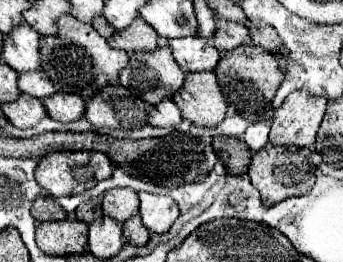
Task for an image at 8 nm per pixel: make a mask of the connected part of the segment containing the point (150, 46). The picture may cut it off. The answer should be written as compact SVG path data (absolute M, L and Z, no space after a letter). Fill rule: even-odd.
M136 18L130 28L112 36L108 40L108 44L112 48L126 50L126 52L152 52L158 48L158 34L156 34L156 30L148 28L148 24L144 24L144 20Z

